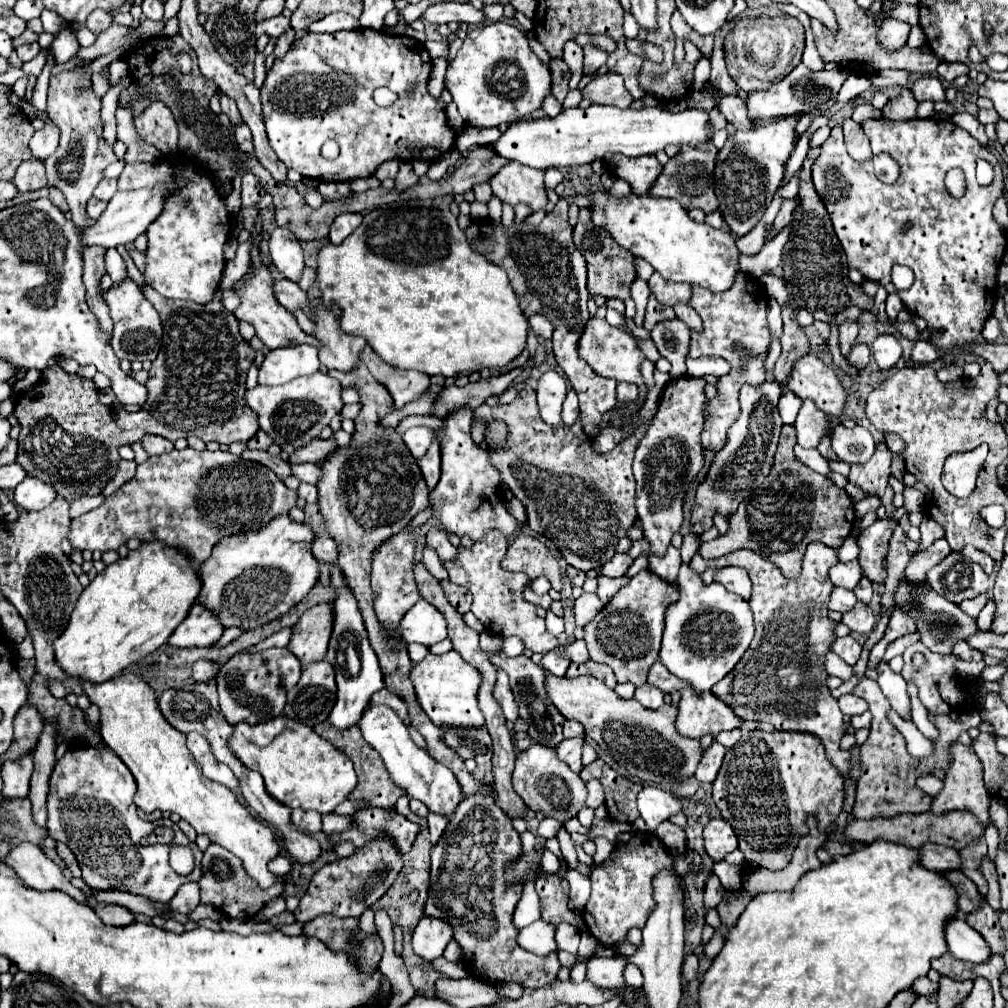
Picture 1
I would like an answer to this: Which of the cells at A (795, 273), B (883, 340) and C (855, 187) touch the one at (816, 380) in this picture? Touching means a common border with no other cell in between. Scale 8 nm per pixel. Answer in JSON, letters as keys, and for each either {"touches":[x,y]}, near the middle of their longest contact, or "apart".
{"A":"apart","B":"apart","C":"apart"}

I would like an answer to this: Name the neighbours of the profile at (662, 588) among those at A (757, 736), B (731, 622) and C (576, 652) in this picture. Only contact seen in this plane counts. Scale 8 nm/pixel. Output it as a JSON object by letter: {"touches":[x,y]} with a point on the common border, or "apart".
{"A":"apart","B":{"touches":[664,623]},"C":{"touches":[587,648]}}

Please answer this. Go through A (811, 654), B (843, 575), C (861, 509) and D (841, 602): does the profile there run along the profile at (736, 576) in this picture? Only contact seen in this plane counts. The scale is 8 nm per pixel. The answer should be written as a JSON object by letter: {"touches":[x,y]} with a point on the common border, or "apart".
{"A":{"touches":[746,573]},"B":"apart","C":"apart","D":"apart"}

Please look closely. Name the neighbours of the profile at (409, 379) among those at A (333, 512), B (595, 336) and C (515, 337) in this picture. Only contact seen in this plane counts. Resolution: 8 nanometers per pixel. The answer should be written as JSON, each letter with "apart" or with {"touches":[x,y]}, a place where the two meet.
{"A":{"touches":[379,382]},"B":"apart","C":{"touches":[395,367]}}

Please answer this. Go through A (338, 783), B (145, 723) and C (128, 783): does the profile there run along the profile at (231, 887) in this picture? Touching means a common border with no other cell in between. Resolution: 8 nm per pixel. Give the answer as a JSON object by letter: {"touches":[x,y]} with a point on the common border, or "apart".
{"A":"apart","B":{"touches":[244,868]},"C":{"touches":[201,867]}}

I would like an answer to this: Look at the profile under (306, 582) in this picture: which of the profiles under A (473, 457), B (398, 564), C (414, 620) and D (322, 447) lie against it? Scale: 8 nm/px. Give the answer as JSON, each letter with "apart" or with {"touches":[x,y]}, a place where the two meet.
{"A":"apart","B":"apart","C":"apart","D":"apart"}

